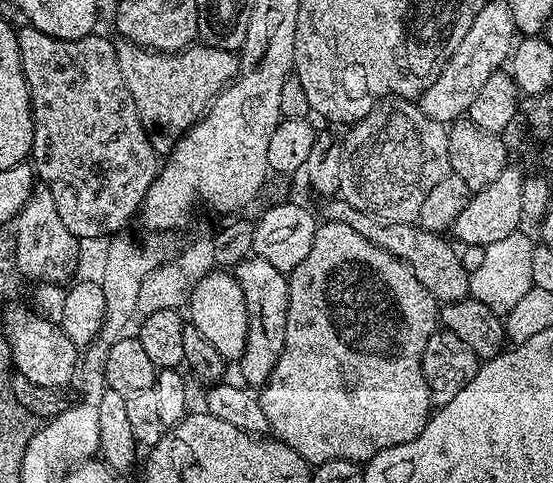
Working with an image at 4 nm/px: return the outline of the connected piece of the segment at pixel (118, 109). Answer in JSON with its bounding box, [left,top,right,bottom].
[19,24,161,240]

